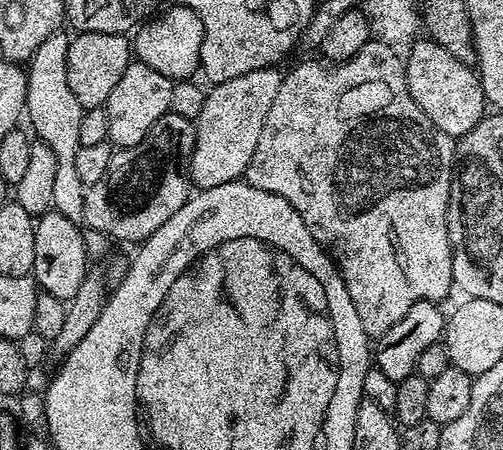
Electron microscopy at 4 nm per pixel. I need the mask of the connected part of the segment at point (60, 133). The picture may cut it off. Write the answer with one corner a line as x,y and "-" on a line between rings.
59,30
46,38
27,63
25,115
35,132
33,135
41,143
51,146
53,154
56,155
53,209
58,213
69,211
74,216
72,223
81,225
86,186
77,175
75,160
76,150
81,147
80,122
84,109
76,101
76,94
73,94
68,85
67,56
71,39
64,33
65,31

